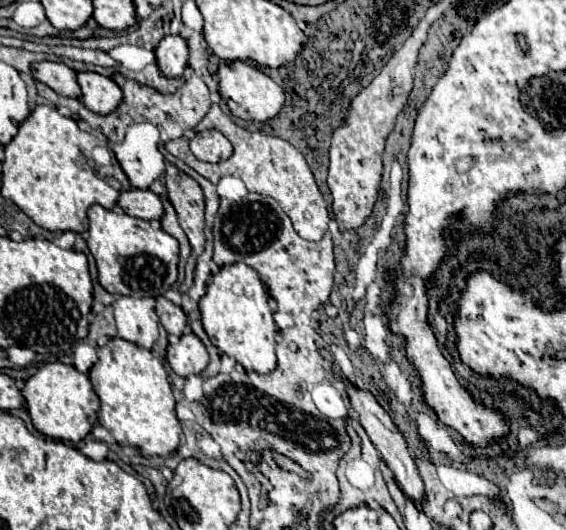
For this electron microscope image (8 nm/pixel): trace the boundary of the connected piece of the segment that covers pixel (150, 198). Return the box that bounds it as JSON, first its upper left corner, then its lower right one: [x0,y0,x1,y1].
[117,189,163,219]

